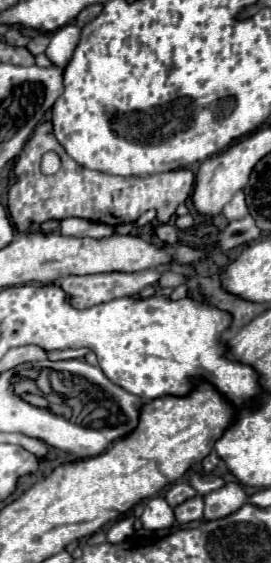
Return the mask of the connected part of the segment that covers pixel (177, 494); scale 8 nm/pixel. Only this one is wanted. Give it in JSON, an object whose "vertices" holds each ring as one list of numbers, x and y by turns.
{"vertices":[[175,483,169,491,167,491,167,495,165,495,165,501,171,505,171,507,177,507,181,501,185,501,185,499,189,499,189,497,195,497,197,493,195,493,195,489,191,487,191,485,187,485,187,483]]}

